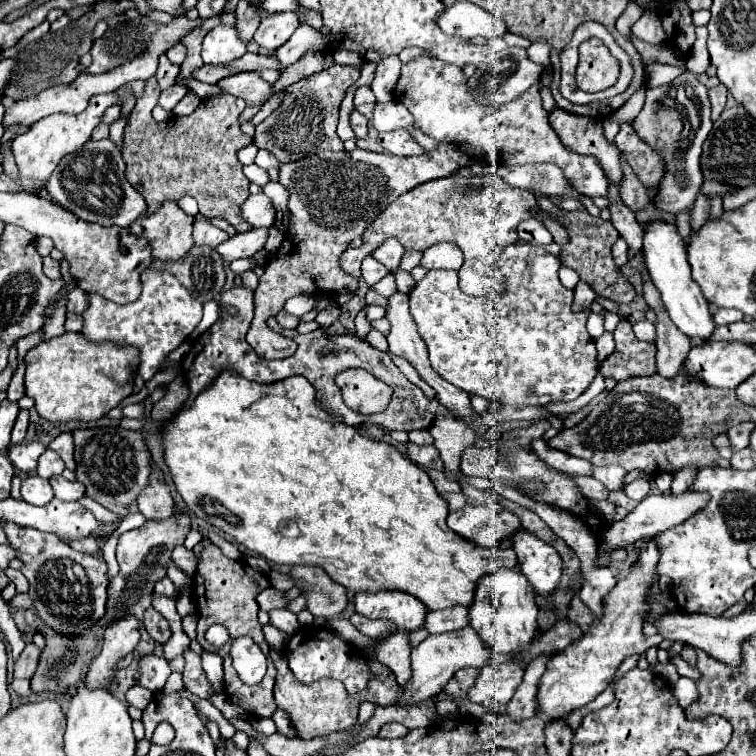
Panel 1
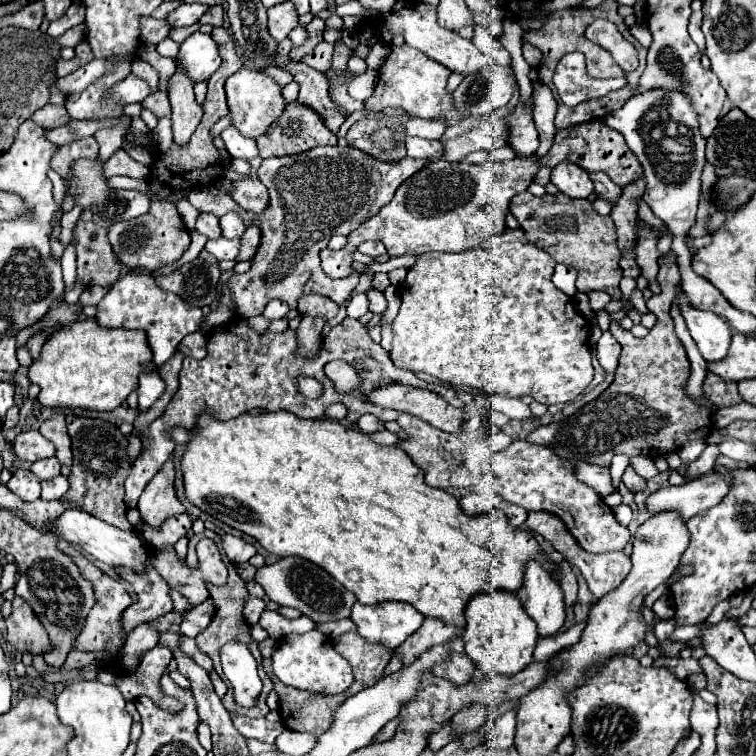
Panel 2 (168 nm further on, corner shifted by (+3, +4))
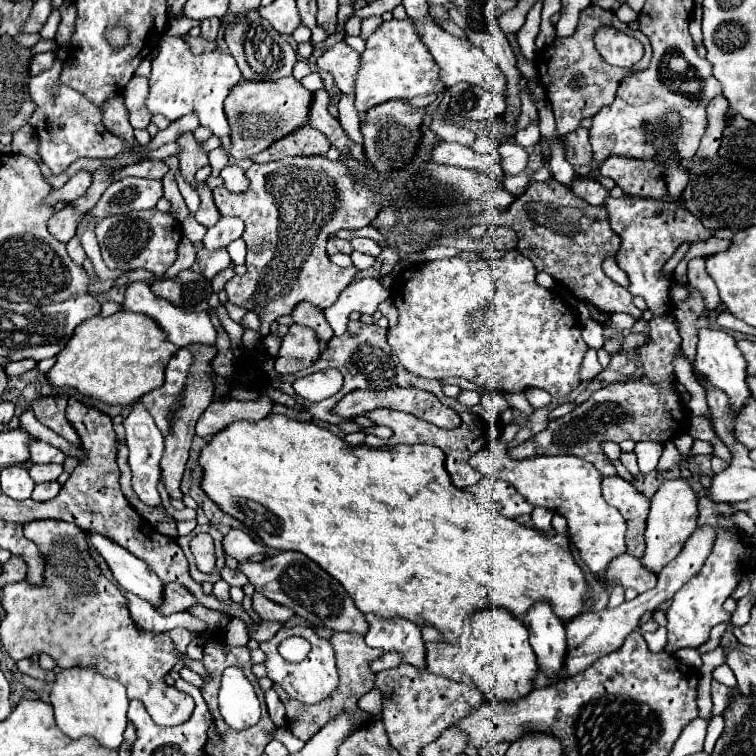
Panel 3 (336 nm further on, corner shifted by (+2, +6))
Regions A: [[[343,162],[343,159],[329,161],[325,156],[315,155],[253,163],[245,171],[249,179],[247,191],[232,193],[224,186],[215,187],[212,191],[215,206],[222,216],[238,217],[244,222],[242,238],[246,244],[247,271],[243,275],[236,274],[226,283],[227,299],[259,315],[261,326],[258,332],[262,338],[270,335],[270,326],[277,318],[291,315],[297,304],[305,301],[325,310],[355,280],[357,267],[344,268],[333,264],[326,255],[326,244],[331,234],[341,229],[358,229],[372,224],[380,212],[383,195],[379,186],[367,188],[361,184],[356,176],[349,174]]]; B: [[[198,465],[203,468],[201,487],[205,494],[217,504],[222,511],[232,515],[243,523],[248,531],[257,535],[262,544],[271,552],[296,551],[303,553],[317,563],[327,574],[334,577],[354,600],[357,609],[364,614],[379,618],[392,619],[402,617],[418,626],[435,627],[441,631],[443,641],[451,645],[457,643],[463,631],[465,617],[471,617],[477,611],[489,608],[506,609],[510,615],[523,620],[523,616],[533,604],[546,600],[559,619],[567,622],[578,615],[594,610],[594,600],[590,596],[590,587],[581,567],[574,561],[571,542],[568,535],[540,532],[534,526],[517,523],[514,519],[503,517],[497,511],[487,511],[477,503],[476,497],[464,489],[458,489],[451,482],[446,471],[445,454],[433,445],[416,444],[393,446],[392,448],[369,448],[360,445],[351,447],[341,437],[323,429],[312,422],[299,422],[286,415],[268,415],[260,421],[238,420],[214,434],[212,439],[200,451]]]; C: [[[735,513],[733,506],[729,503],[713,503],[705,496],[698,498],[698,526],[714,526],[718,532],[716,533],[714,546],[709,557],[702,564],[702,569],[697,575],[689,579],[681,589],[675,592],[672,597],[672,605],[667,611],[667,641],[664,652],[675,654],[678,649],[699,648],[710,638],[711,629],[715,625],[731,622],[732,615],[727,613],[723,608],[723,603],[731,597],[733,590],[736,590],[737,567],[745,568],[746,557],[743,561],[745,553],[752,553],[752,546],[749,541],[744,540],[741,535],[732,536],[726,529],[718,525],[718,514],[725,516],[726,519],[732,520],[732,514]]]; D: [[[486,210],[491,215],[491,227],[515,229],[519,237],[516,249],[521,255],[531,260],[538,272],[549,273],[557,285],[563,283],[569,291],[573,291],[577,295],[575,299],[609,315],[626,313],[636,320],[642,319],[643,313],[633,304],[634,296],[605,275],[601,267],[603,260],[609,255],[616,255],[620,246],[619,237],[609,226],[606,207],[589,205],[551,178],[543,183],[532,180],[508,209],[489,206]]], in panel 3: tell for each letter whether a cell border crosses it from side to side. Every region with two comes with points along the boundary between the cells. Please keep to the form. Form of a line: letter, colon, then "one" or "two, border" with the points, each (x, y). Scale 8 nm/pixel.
A: one
B: one
C: one
D: one

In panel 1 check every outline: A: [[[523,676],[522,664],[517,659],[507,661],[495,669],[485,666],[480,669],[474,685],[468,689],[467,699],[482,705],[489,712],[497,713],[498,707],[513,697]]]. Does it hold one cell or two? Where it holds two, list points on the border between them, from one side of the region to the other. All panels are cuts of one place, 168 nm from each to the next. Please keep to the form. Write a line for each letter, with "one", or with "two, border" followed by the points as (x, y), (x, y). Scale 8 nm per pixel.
A: one

